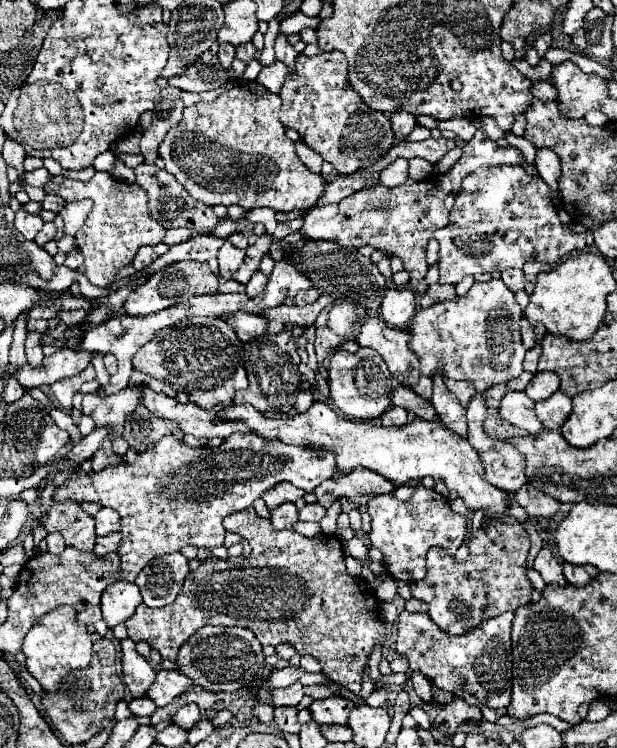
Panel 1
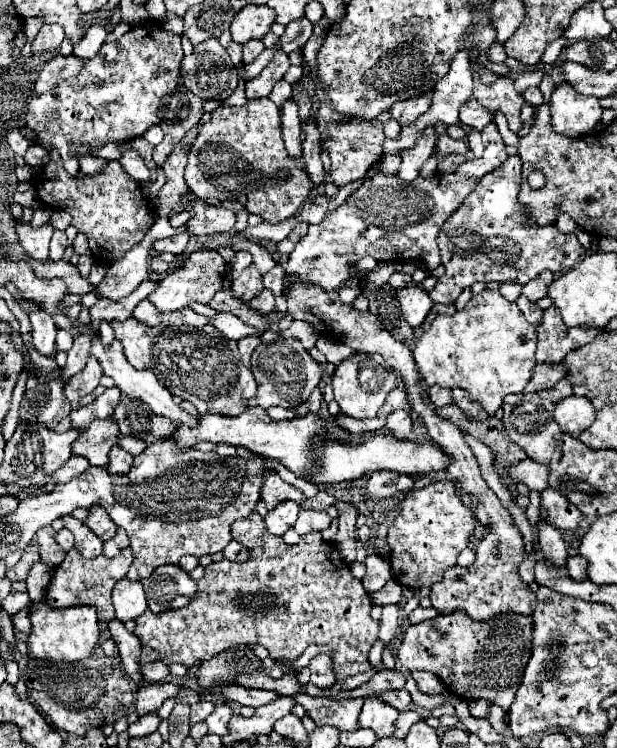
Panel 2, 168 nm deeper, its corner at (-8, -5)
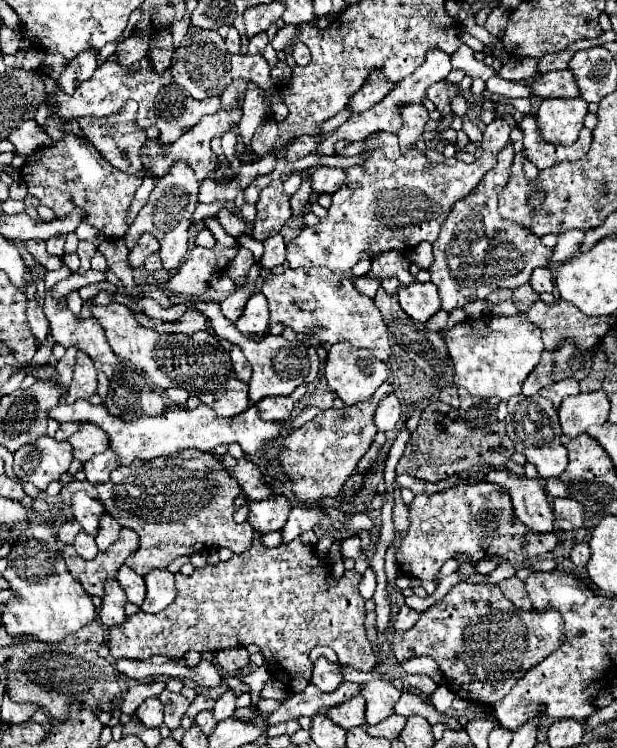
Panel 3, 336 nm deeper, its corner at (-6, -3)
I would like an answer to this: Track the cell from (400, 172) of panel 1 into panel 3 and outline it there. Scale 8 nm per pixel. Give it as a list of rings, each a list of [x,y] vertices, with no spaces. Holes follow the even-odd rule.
[[[402,104],[398,108],[398,114],[402,118],[402,128],[398,130],[400,150],[406,152],[408,148],[412,148],[416,138],[422,136],[428,122],[428,110],[422,104]]]

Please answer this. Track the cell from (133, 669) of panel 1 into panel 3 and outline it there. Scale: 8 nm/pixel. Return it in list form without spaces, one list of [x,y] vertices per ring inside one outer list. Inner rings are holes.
[[[108,578],[104,584],[104,598],[102,598],[102,608],[100,608],[100,620],[112,628],[120,626],[126,618],[124,614],[124,604],[126,604],[126,592],[122,590],[120,582],[116,578]]]

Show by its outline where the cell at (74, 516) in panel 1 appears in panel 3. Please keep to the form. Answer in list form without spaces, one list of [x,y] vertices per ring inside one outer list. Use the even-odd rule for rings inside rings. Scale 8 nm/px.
[[[80,532],[74,540],[74,548],[76,548],[76,554],[84,560],[92,560],[96,554],[98,554],[98,548],[96,548],[96,542],[92,536],[88,536],[86,532]]]

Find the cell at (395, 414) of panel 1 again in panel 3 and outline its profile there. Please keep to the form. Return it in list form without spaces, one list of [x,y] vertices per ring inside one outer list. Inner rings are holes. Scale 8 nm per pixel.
[[[388,394],[378,402],[378,408],[374,412],[374,424],[378,430],[384,430],[384,432],[394,430],[400,424],[400,414],[402,414],[402,406],[398,398],[394,394]]]

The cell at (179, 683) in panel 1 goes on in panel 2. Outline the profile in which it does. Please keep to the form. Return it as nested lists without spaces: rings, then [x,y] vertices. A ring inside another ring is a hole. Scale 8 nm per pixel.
[[[154,682],[154,684],[144,684],[138,688],[138,698],[136,698],[136,712],[138,716],[158,712],[164,700],[174,698],[180,690],[180,684],[176,682]]]

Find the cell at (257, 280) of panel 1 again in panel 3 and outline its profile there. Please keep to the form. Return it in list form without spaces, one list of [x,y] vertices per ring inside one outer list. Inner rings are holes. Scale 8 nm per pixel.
[[[262,294],[250,296],[240,320],[236,320],[236,328],[242,334],[266,334],[268,332],[268,302]]]

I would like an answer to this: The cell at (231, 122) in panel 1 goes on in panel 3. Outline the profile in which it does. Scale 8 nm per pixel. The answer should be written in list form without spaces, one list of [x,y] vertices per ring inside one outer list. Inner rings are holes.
[[[280,180],[272,182],[268,188],[262,190],[256,210],[258,214],[252,224],[252,238],[264,242],[266,238],[278,234],[284,222],[292,216],[290,196],[284,192]]]

